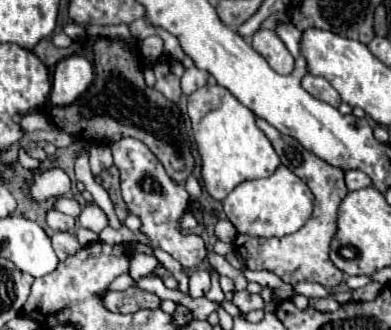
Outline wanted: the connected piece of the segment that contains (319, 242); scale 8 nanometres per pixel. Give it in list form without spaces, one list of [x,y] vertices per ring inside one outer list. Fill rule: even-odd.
[[[256,118],[258,128],[266,134],[266,138],[272,142],[276,154],[280,156],[280,162],[290,168],[294,174],[302,174],[302,180],[308,184],[314,196],[314,209],[312,218],[294,234],[282,236],[282,238],[254,238],[254,236],[242,236],[238,234],[234,240],[236,252],[242,256],[246,268],[250,270],[270,270],[276,276],[280,276],[284,282],[296,286],[300,282],[318,282],[326,288],[336,288],[342,284],[342,272],[330,262],[330,240],[336,234],[336,210],[342,202],[342,198],[348,194],[348,188],[344,184],[344,172],[340,168],[334,168],[302,148],[302,144],[290,136],[282,136],[274,126],[270,126],[266,120]]]

